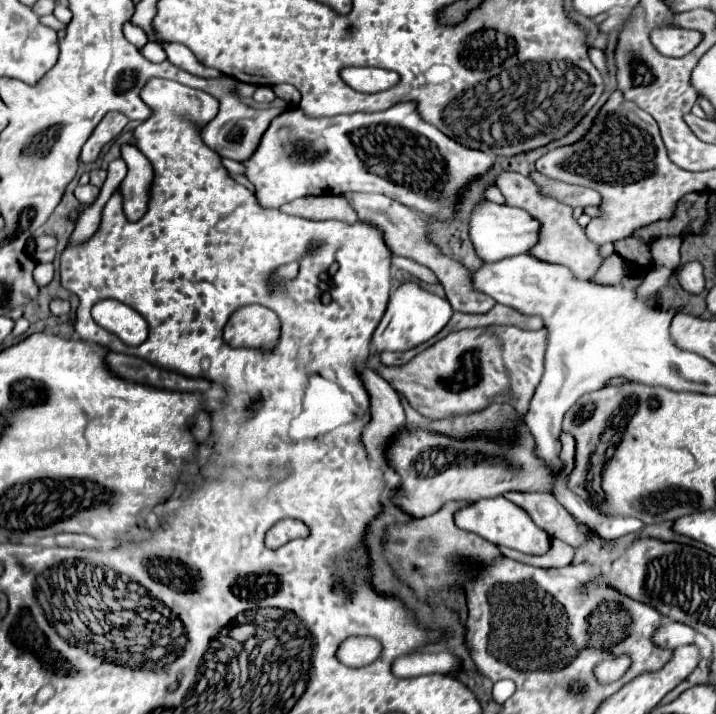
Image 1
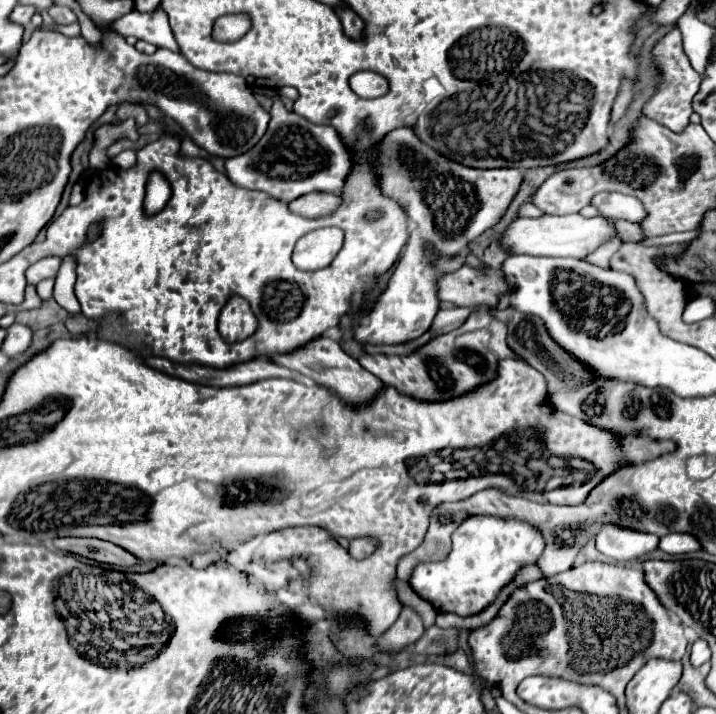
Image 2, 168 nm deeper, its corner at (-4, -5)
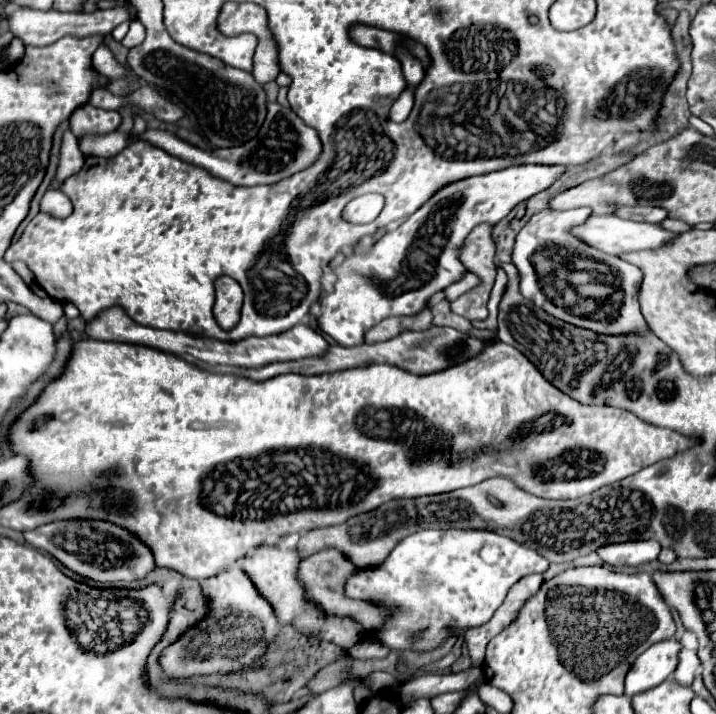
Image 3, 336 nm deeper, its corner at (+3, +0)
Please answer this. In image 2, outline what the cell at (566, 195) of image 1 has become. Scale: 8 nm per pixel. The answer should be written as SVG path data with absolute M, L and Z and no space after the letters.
M600 192L592 198L590 204L596 206L600 216L604 218L622 218L628 222L640 222L640 218L644 218L644 206L632 196L616 192Z

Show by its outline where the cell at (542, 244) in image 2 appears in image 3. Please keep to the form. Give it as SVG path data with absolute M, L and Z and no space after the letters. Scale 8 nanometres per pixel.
M591 215L589 221L573 229L573 233L583 237L583 241L589 241L589 245L597 245L597 249L605 249L605 253L613 253L613 255L641 251L641 249L659 249L663 245L669 245L677 237L677 233L663 229L657 223L637 223L637 221L621 219L617 215L605 215L605 217Z

